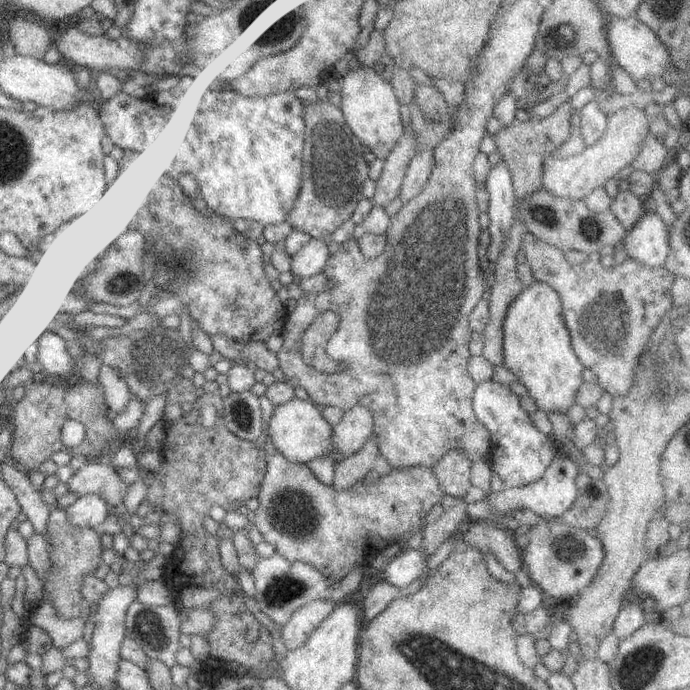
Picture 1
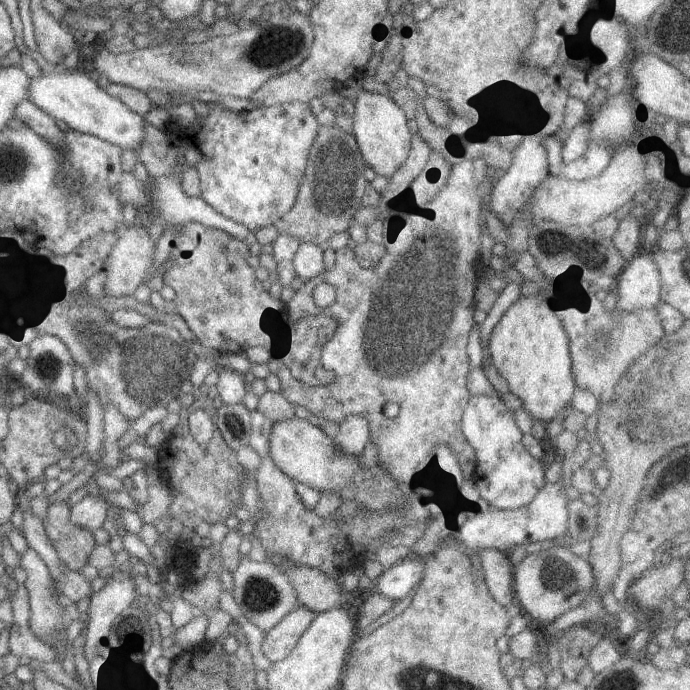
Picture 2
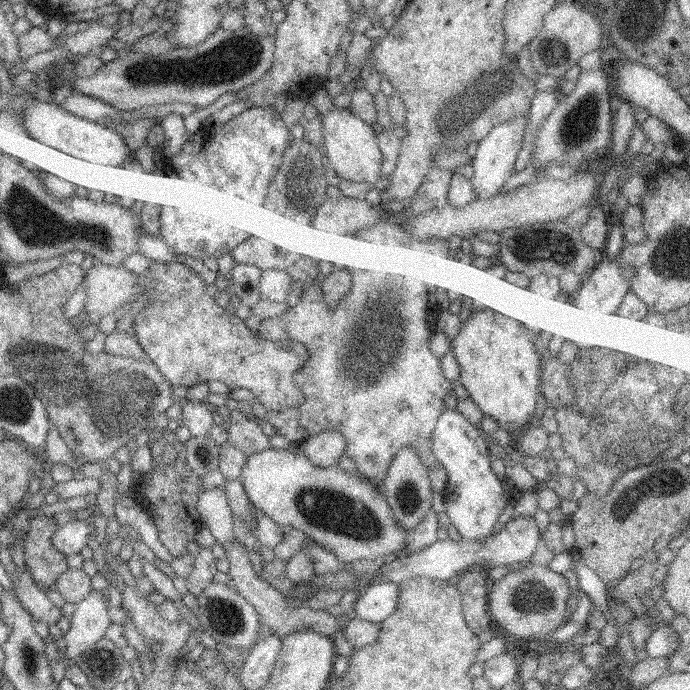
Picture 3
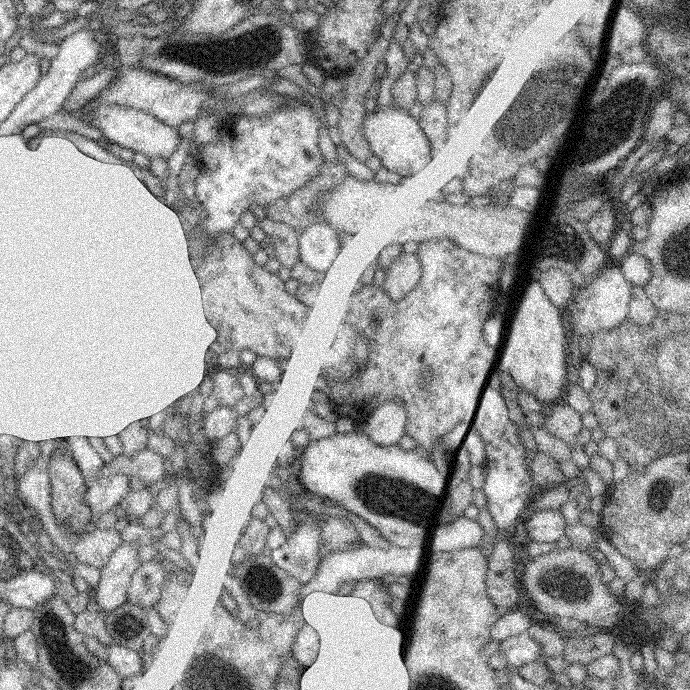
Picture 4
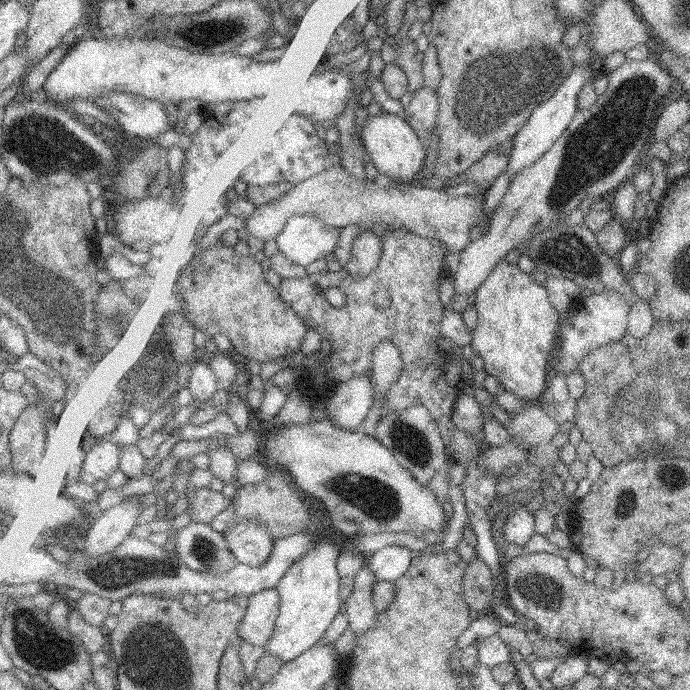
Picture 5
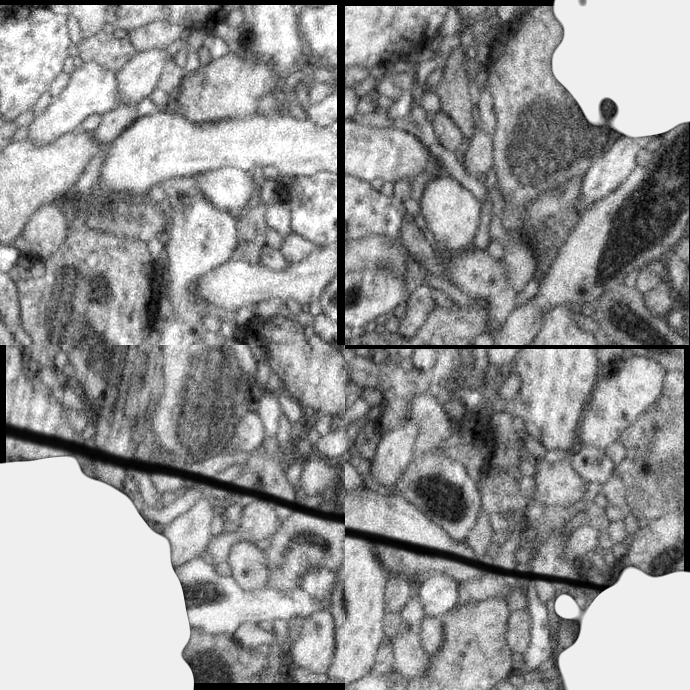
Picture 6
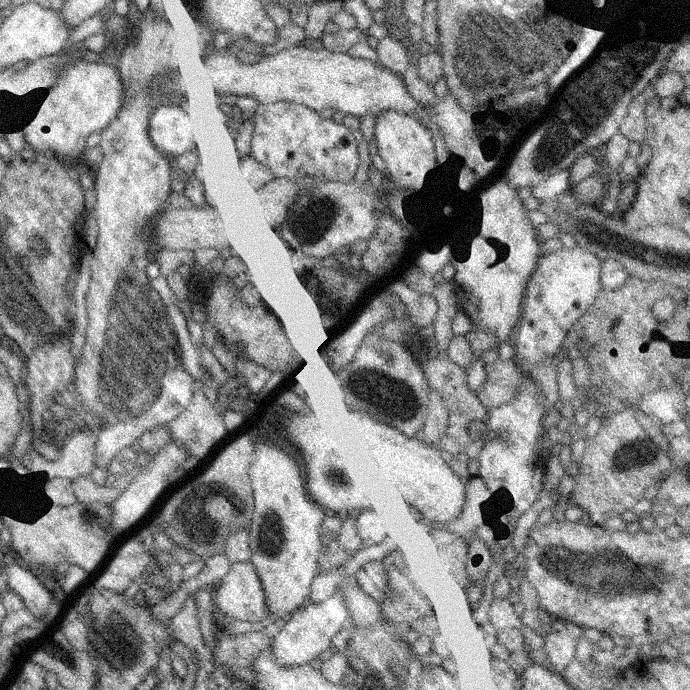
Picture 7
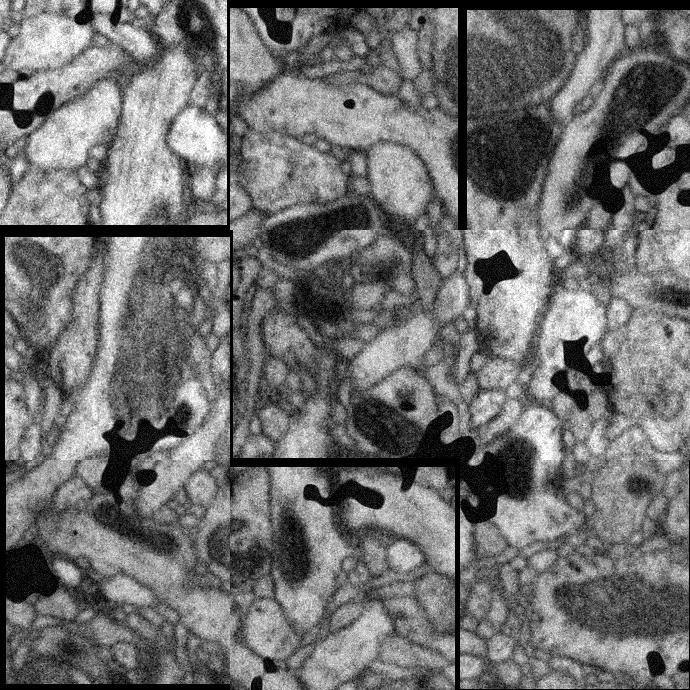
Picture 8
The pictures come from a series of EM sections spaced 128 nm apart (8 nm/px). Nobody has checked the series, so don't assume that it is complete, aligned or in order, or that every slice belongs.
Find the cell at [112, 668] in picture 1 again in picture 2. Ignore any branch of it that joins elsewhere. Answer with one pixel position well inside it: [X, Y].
[116, 596]

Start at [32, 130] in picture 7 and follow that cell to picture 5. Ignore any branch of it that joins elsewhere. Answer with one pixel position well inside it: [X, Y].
[150, 69]

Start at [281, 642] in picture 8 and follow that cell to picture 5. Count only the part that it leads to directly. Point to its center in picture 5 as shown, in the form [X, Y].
[257, 625]

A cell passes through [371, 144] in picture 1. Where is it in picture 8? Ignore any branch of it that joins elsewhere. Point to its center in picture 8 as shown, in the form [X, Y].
[400, 186]

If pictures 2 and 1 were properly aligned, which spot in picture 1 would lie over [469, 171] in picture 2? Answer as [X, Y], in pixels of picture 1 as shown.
[464, 148]

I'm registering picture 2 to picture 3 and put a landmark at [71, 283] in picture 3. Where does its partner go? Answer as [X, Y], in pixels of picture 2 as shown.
[110, 245]

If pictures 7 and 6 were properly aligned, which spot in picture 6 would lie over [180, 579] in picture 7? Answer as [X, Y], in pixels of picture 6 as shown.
[263, 626]

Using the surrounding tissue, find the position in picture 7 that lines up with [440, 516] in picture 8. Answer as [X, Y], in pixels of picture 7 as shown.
[443, 473]

